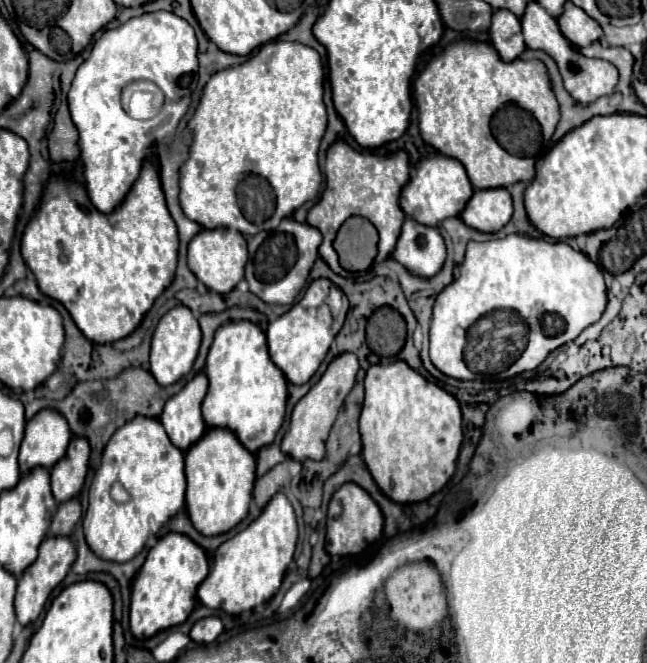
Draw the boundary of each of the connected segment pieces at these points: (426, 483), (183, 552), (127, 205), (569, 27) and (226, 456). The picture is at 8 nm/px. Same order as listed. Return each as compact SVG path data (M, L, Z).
M406 361L372 365L364 383L366 397L360 413L360 435L362 457L372 479L394 503L428 499L456 473L456 459L464 439L458 401L426 381Z
M168 533L148 553L142 571L138 571L132 585L130 603L130 631L136 639L146 639L158 631L176 627L188 619L196 605L198 585L208 575L208 557L190 537Z
M146 161L130 195L112 213L100 213L92 207L82 183L66 177L52 177L46 185L42 203L22 235L22 257L34 273L40 291L60 301L76 327L92 343L114 343L128 337L148 313L152 303L172 283L178 261L179 238L174 219L166 211L164 193L156 167Z
M566 1L564 13L558 17L558 27L562 35L578 47L588 47L590 43L598 41L604 35L602 27L570 1Z
M208 429L206 435L184 453L186 457L186 511L202 535L220 535L236 527L246 515L252 501L256 479L256 459L244 449L228 429Z

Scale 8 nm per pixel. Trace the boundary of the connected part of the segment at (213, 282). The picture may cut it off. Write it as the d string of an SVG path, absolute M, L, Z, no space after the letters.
M202 229L188 245L188 267L200 283L208 289L226 295L244 277L244 265L248 261L246 239L238 231L230 229Z

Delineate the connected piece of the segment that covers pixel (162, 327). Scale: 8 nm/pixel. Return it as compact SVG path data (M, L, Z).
M178 305L160 319L160 323L152 335L152 351L150 351L150 373L154 375L158 385L162 385L162 387L172 385L192 369L194 359L198 355L200 339L202 339L202 333L200 333L198 321L194 319L194 315L188 307Z

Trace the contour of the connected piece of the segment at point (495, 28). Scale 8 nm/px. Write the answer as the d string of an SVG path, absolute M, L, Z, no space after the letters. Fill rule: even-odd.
M498 9L492 15L490 26L490 43L498 51L502 61L514 61L526 49L522 39L520 21L514 13Z

